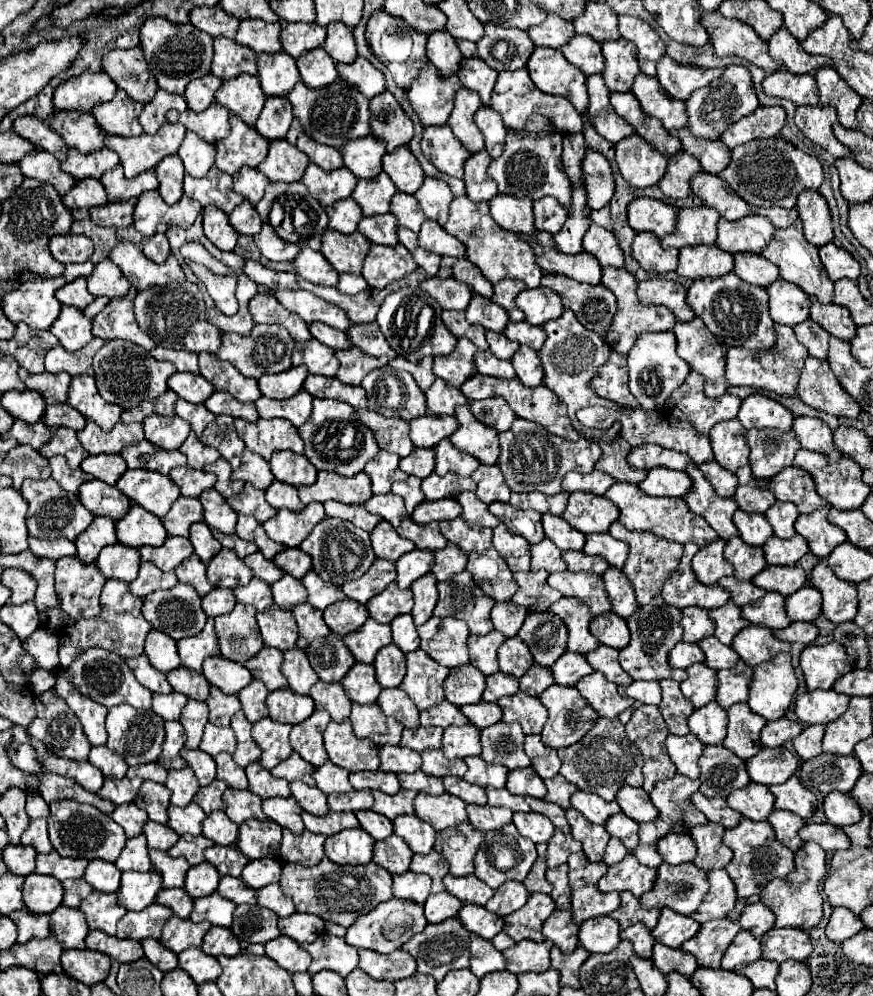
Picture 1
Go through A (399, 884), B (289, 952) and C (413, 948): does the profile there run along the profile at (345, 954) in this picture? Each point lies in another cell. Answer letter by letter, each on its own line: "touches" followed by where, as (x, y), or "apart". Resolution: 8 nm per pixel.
A: apart
B: touches (309, 956)
C: apart

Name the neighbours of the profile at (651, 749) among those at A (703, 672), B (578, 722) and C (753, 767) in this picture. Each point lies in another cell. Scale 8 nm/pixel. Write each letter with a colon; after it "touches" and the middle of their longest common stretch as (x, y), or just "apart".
A: apart
B: apart
C: apart

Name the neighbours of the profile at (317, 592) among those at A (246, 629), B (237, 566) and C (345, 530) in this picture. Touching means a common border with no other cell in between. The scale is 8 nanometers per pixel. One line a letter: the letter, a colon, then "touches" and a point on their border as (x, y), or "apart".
A: apart
B: apart
C: touches (325, 580)

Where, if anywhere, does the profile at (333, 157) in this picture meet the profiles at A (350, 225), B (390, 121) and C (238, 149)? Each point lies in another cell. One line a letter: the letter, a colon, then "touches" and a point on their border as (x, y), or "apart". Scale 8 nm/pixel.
A: apart
B: apart
C: apart

